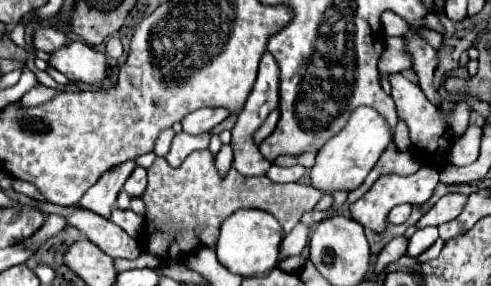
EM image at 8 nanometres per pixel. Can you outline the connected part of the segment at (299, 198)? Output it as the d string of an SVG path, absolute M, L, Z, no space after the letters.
M208 150L192 152L178 168L172 168L163 157L156 157L148 168L148 188L144 192L144 204L148 210L144 220L144 246L162 260L180 264L190 250L212 246L218 240L220 224L240 208L258 208L274 214L288 234L304 212L314 210L322 196L312 186L276 184L268 176L244 178L234 168L224 180L220 180Z

